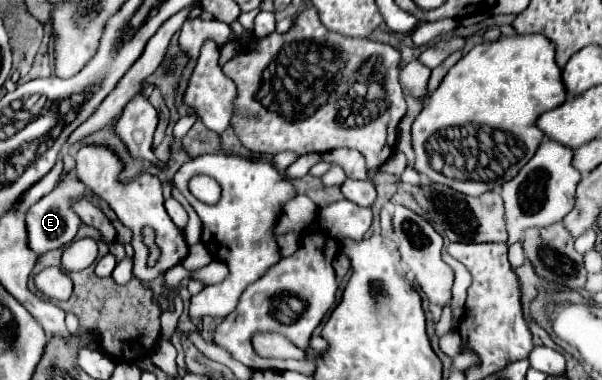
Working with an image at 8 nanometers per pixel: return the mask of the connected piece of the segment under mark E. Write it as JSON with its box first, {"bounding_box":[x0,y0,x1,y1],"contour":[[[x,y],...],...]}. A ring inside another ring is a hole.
{"bounding_box":[27,172,87,256],"contour":[[[73,172],[61,174],[55,188],[51,192],[47,192],[37,204],[33,204],[33,208],[29,208],[29,216],[27,216],[29,248],[33,248],[41,256],[41,254],[45,254],[49,250],[57,250],[57,248],[67,246],[67,244],[73,242],[79,226],[83,224],[81,218],[75,214],[73,204],[77,200],[85,198],[85,190],[87,190],[87,186]]]}

